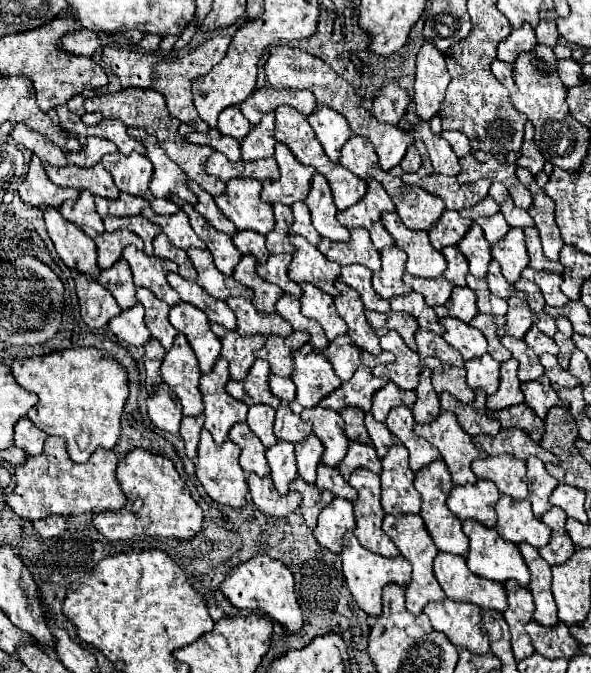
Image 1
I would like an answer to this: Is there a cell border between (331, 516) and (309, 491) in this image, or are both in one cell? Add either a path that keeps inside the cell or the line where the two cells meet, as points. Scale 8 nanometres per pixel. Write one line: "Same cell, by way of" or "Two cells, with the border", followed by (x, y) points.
Two cells, with the border (311, 528), (316, 527), (319, 514), (323, 511), (323, 508), (325, 508), (325, 506), (328, 506), (331, 503), (331, 500), (333, 500), (334, 497)

